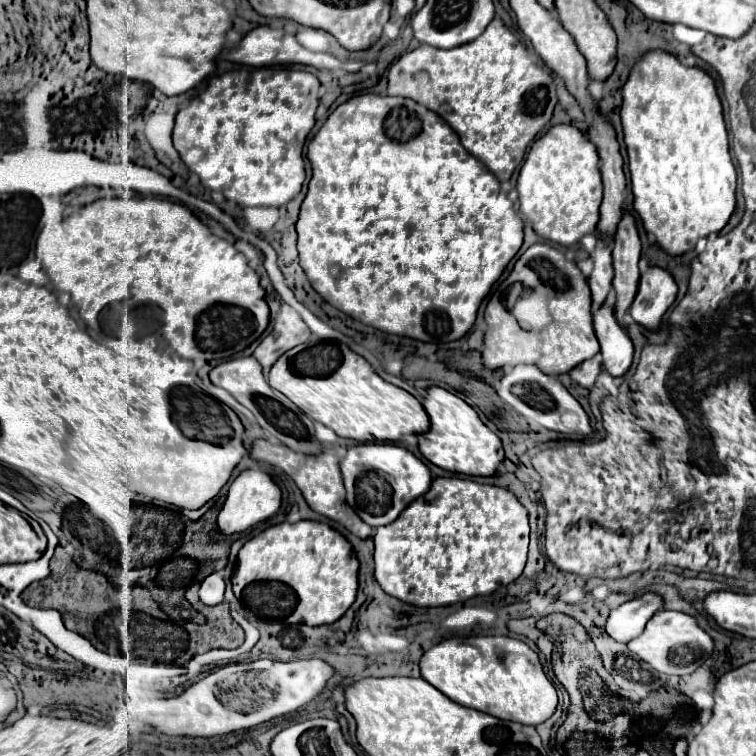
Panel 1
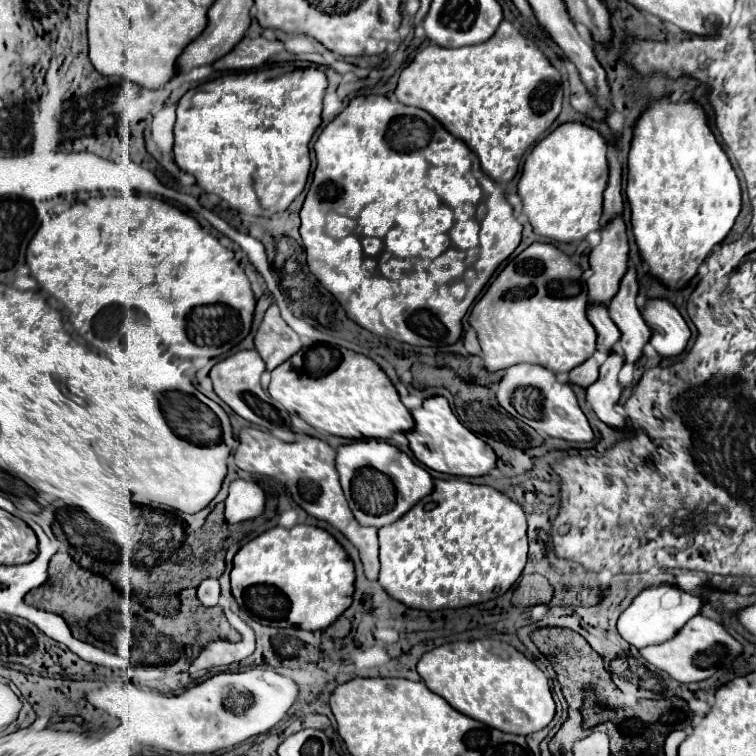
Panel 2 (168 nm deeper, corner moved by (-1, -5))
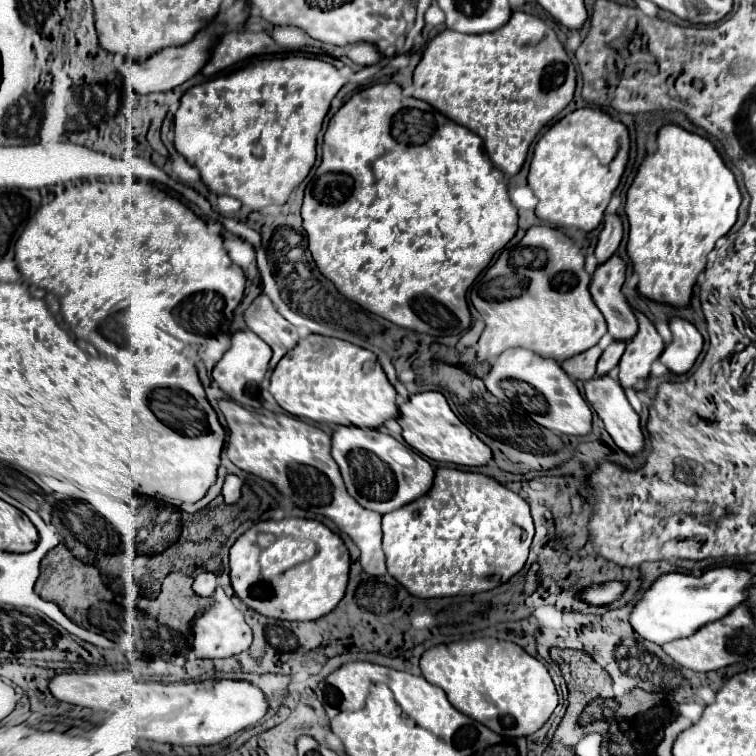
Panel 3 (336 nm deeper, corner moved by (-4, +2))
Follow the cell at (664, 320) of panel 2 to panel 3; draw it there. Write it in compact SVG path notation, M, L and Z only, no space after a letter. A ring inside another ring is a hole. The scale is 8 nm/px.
M673 318L669 322L669 328L673 334L673 342L663 350L661 362L667 366L669 372L681 376L693 368L697 356L701 354L703 336L691 322L683 318Z

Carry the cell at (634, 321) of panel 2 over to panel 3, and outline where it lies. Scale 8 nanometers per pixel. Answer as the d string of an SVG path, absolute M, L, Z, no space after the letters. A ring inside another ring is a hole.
M635 312L635 314L639 320L639 332L635 340L627 344L623 360L619 362L619 382L625 390L627 388L635 390L647 382L653 362L661 356L665 348L659 332L647 320L647 316L641 312Z

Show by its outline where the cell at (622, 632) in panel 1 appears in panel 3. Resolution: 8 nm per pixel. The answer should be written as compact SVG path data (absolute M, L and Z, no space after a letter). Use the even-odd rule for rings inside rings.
M731 566L705 570L699 578L679 572L663 574L635 604L631 612L631 626L639 636L655 644L667 644L677 638L687 638L695 634L699 628L725 618L735 606L743 604L749 598L749 588L753 584L755 578L749 570Z

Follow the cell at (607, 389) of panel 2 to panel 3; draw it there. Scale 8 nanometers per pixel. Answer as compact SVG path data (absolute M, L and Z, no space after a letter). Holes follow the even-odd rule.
M611 376L593 378L585 382L585 396L589 404L597 410L605 424L605 430L625 454L635 456L643 450L643 432L639 426L639 416L631 408L621 384Z

